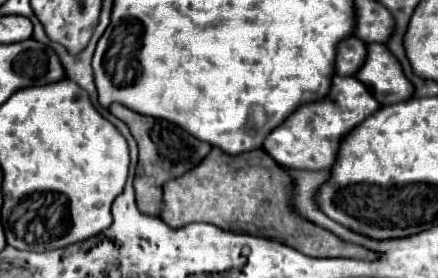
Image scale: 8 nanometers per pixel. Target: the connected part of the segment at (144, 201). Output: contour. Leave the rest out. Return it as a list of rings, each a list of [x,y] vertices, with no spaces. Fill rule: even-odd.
[[[113,103],[109,107],[109,111],[129,127],[131,135],[135,137],[135,141],[139,145],[139,165],[137,165],[137,175],[135,175],[137,207],[145,215],[159,217],[161,209],[163,209],[163,185],[175,177],[181,177],[183,173],[191,171],[193,167],[197,167],[211,151],[211,145],[195,139],[193,135],[189,135],[187,131],[183,131],[175,123],[169,123],[165,119],[139,115],[135,111],[127,109],[125,105]]]

